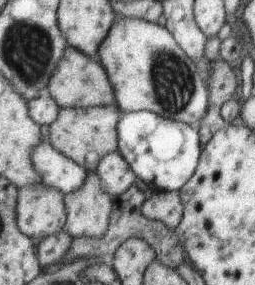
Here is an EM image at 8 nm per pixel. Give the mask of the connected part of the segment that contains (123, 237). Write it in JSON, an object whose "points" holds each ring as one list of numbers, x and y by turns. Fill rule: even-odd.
{"points":[[137,184,131,187,131,190,127,191,125,196,115,198,115,210,111,216,111,224,109,230,107,230,107,234,99,239,88,238,84,240,83,238,74,238,73,246,71,246,69,254,67,254,59,264,64,262,66,265,69,265,71,260,73,260,72,262,81,260,81,258,87,256,88,253,94,257,108,256,111,259,127,240,131,238,141,238,147,240,147,242,155,248,158,261,161,261,171,268,178,269,179,264,183,264,185,260,185,249,182,247,179,235,175,229,172,229,168,224,165,224,165,222,147,218,147,216,143,214,142,208,147,199,145,192,141,191,137,187]]}

